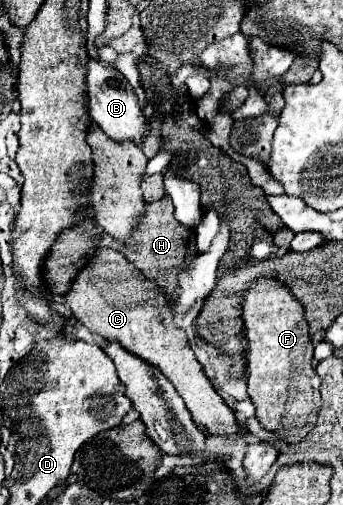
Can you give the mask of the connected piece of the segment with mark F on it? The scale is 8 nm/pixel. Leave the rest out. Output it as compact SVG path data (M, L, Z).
M259 279L245 293L243 319L249 339L247 385L261 427L273 431L285 443L303 441L315 427L321 411L321 379L313 369L313 343L301 303L291 291L273 279Z

